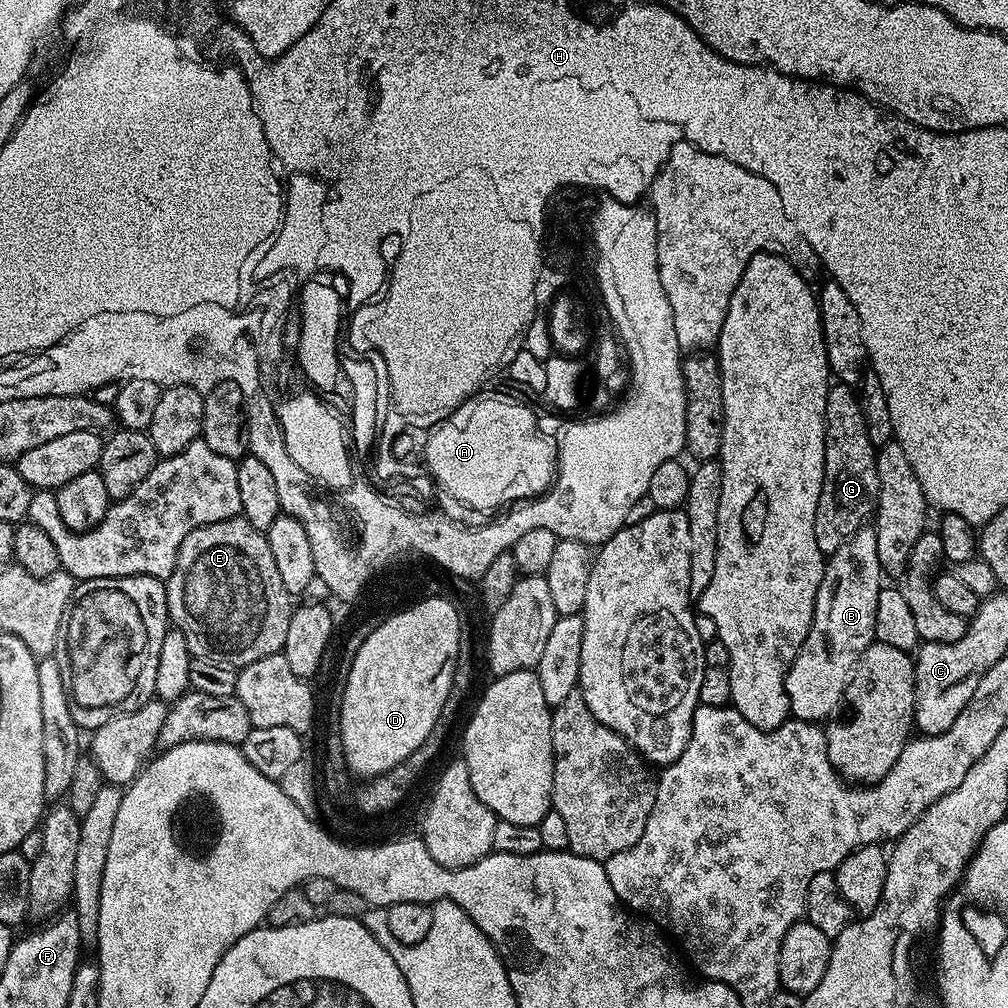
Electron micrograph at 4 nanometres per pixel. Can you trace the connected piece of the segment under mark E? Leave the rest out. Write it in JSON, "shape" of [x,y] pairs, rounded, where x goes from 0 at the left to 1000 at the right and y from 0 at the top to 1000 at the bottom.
{"shape":[[[238,512],[188,526],[188,530],[181,534],[175,561],[167,570],[165,582],[168,616],[179,626],[181,633],[185,633],[185,641],[193,654],[227,659],[237,665],[248,657],[256,657],[256,653],[281,648],[292,606],[291,592],[284,581],[280,581],[265,531],[252,526],[252,522]]]}

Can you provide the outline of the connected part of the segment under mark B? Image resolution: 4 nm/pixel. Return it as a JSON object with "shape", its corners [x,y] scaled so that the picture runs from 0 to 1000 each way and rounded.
{"shape":[[[858,522],[851,525],[831,547],[824,549],[817,561],[817,572],[812,581],[808,597],[806,620],[800,629],[800,637],[796,637],[780,669],[780,688],[784,696],[784,707],[789,713],[821,716],[828,711],[825,709],[838,693],[841,677],[845,673],[845,666],[849,664],[853,650],[869,635],[869,610],[874,582],[875,568],[871,556],[869,526],[868,523]]]}

